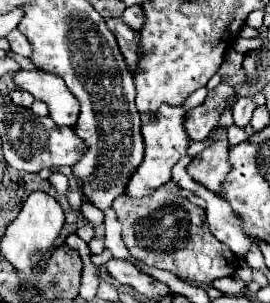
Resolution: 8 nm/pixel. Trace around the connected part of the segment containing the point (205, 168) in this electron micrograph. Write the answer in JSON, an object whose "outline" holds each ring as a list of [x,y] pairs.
{"outline":[[[217,128],[213,132],[213,144],[203,150],[199,156],[195,156],[189,164],[189,176],[203,184],[207,190],[221,194],[223,190],[223,182],[227,178],[227,174],[231,172],[231,162],[229,162],[229,142],[227,136],[221,128]]]}

